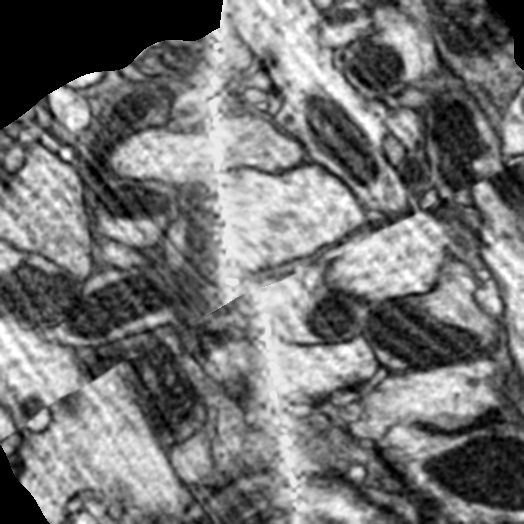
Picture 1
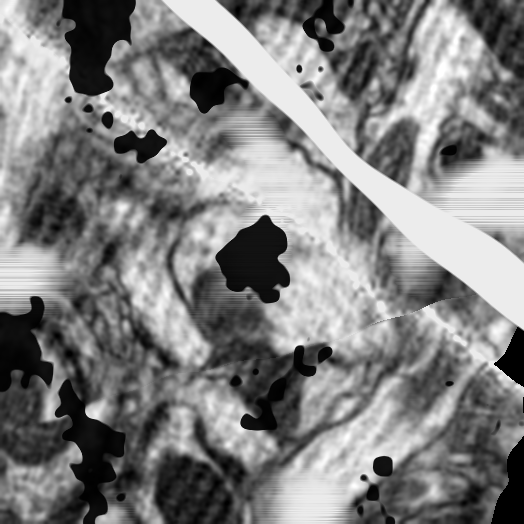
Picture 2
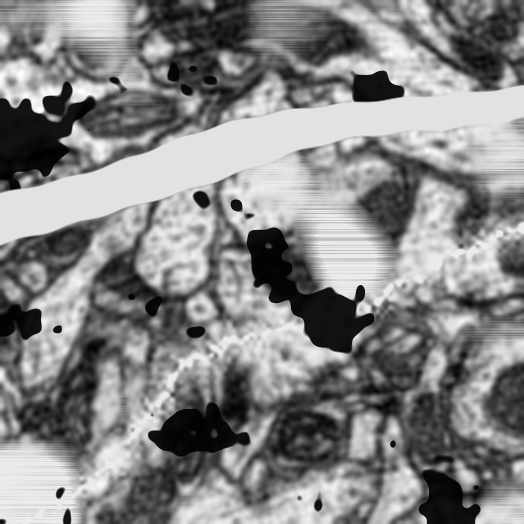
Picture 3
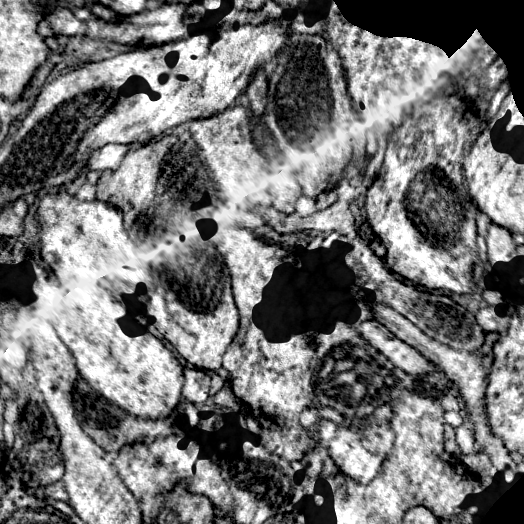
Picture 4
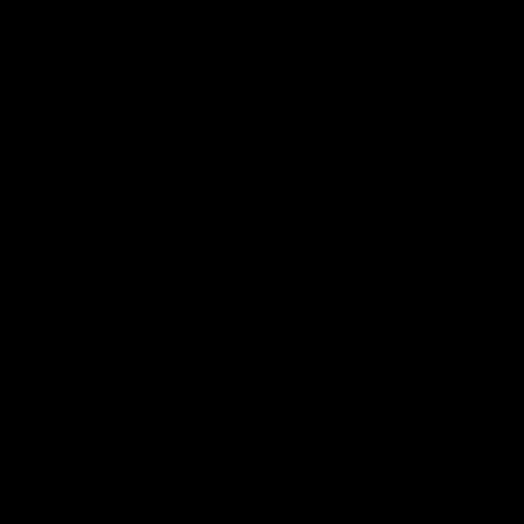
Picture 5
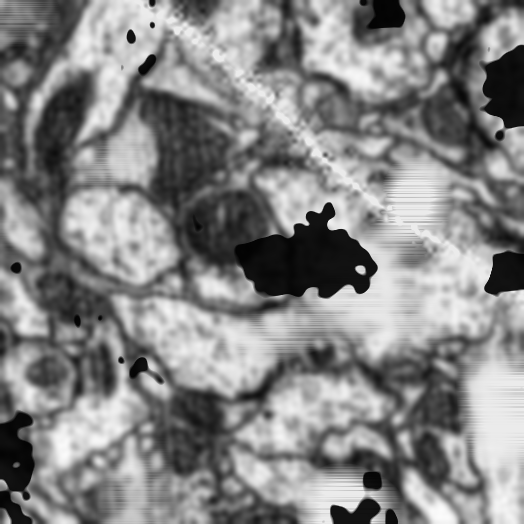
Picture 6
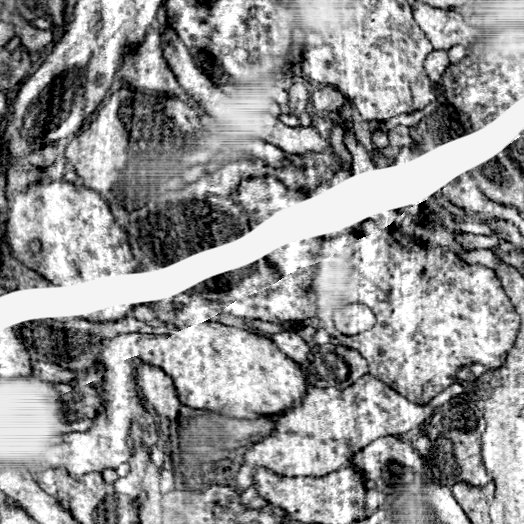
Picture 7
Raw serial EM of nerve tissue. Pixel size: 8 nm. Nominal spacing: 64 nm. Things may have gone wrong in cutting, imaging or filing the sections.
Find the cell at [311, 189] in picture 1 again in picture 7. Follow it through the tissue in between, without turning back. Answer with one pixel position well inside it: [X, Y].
[220, 367]

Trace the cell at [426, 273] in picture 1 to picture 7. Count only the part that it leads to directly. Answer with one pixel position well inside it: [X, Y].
[74, 238]

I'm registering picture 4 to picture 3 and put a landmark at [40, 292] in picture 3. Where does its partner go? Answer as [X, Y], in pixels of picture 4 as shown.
[62, 479]

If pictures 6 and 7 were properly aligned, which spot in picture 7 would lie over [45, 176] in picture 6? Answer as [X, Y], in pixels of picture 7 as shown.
[12, 174]

